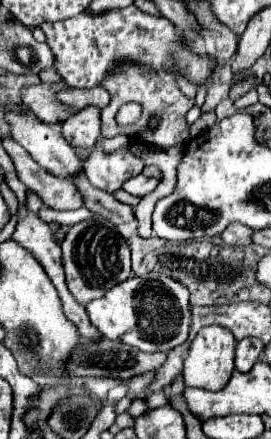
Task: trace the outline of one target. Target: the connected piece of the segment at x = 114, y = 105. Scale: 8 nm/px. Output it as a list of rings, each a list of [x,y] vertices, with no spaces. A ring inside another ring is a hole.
[[[133,64],[115,70],[107,80],[101,82],[101,86],[111,94],[111,104],[101,110],[101,136],[103,138],[113,138],[117,134],[125,134],[129,138],[139,140],[141,144],[153,146],[153,148],[169,148],[169,146],[179,146],[183,148],[189,142],[189,124],[185,120],[185,114],[191,110],[193,100],[189,100],[177,86],[175,76],[169,76],[169,72],[153,72],[153,70],[143,70]],[[127,102],[139,102],[143,106],[141,118],[133,126],[117,126],[115,122],[115,112],[119,110],[121,104]],[[157,118],[157,126],[151,128],[151,120]]]

